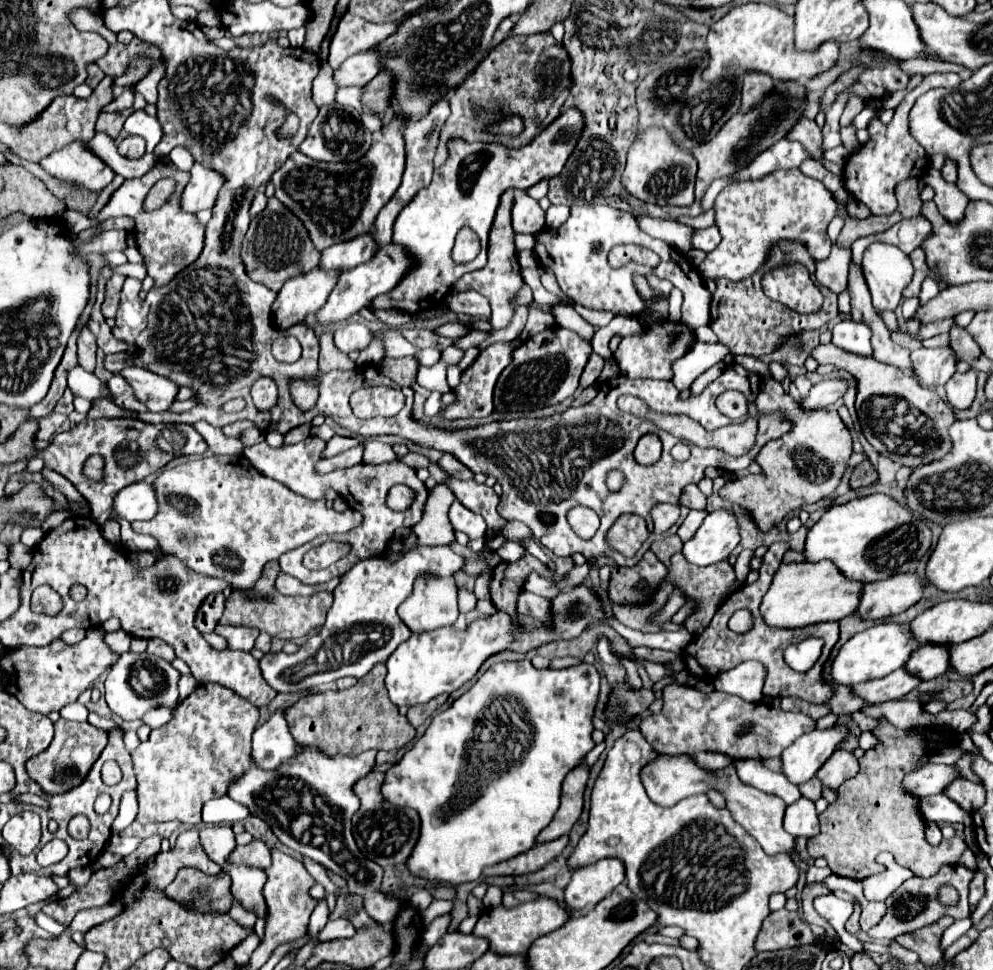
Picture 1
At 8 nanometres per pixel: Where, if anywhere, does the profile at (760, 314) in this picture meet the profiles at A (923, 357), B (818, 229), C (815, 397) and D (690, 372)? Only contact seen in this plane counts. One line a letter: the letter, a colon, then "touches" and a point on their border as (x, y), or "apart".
A: apart
B: touches (753, 272)
C: apart
D: touches (726, 346)

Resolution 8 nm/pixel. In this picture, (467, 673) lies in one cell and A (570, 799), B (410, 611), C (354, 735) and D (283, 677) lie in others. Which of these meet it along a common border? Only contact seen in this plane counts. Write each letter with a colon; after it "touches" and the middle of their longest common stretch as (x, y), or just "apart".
A: apart
B: touches (433, 629)
C: touches (386, 688)
D: touches (399, 645)

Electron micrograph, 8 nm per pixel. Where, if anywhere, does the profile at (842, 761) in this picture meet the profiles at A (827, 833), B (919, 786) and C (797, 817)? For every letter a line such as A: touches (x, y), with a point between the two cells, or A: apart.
A: touches (853, 776)
B: apart
C: apart

